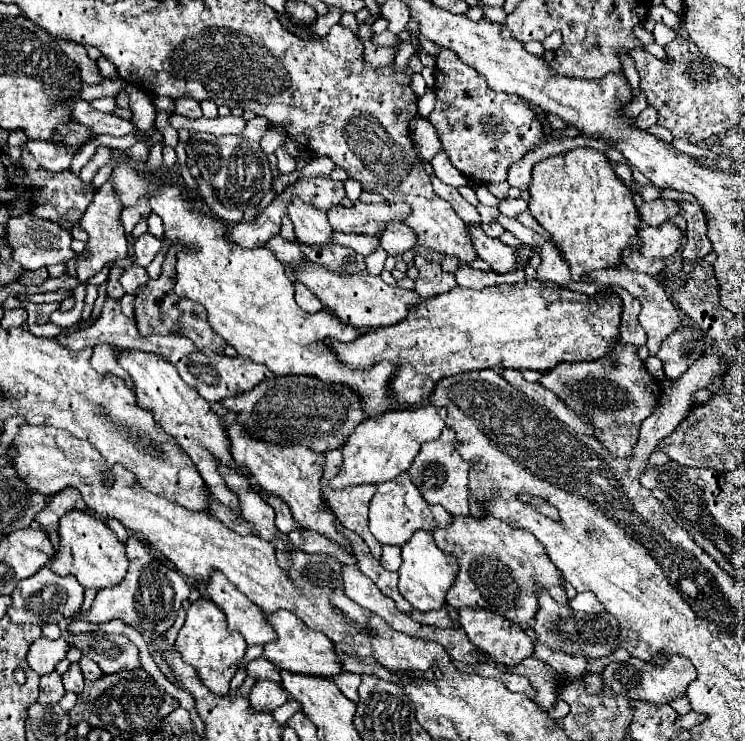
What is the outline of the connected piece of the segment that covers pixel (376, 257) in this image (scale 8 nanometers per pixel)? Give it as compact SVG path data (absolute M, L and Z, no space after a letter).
M376 250L372 252L372 254L368 254L366 258L364 258L364 264L366 264L366 270L370 272L370 274L380 274L382 270L384 270L384 258L386 258L388 254L384 252L384 250Z

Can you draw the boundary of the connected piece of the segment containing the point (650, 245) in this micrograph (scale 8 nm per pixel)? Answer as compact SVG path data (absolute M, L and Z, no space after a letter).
M664 222L664 224L656 226L656 228L646 226L646 228L640 230L640 238L644 240L640 254L646 256L646 258L666 260L682 244L682 232L672 222Z

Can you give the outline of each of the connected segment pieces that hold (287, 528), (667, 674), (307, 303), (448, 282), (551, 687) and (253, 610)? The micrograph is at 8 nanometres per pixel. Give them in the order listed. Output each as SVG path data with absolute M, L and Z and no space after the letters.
M268 496L266 502L276 510L276 526L278 526L280 532L288 534L288 532L292 532L292 530L302 530L302 526L294 520L290 508L288 508L282 500L276 500L276 496Z
M666 656L664 664L642 662L638 658L630 658L626 662L612 662L600 674L602 682L612 686L616 694L626 694L632 700L646 700L652 704L668 704L686 694L686 688L692 680L696 680L696 672L688 658L684 656Z
M294 282L294 288L296 288L296 304L304 310L304 312L318 312L322 310L324 306L320 304L320 300L308 292L308 288L304 288L304 284L296 284Z
M415 256L414 266L418 268L418 278L416 278L416 292L428 300L434 298L438 294L450 292L452 288L456 288L456 278L450 272L444 272L442 266L438 262L430 262L422 256Z
M530 656L518 664L518 674L524 674L526 678L530 678L532 686L536 688L534 702L542 710L548 710L558 700L556 688L560 684L560 676L546 662L538 660L536 656Z
M216 572L216 576L208 580L208 594L226 612L228 626L242 632L248 646L276 640L276 632L266 620L266 614L234 584L228 584L222 572Z

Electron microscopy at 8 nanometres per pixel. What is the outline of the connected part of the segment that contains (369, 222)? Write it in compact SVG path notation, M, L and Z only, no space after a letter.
M354 202L350 208L338 204L328 210L328 220L338 232L354 232L354 234L380 234L388 224L402 222L408 216L406 204L364 204Z

